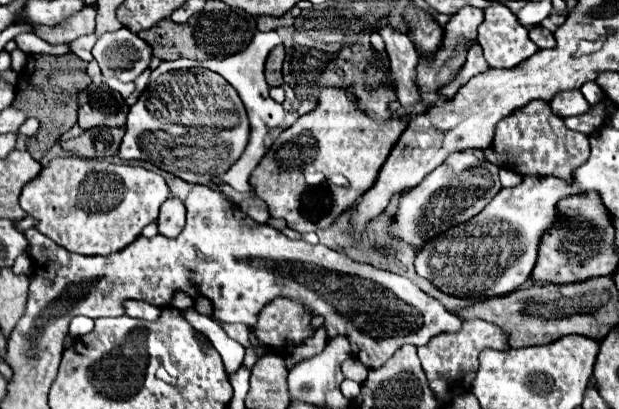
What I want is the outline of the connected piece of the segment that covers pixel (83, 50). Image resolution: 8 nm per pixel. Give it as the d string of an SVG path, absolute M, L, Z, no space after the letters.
M90 34L90 36L82 36L82 38L74 40L70 46L72 46L72 52L74 52L78 58L90 62L90 60L92 60L92 46L94 46L94 44L96 44L96 36Z

